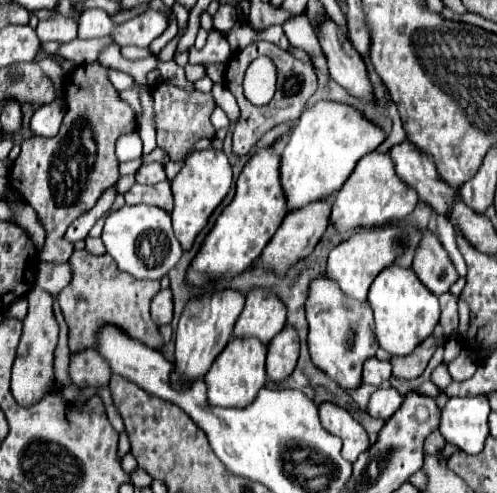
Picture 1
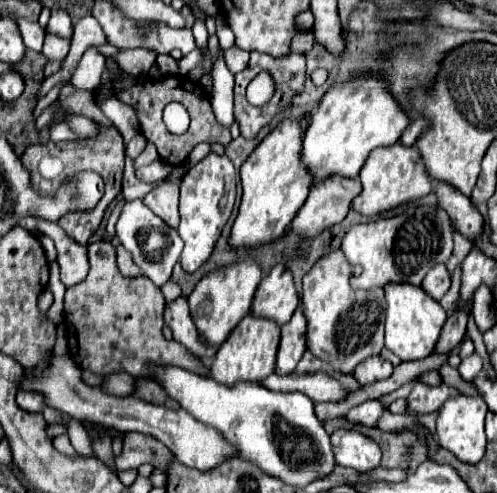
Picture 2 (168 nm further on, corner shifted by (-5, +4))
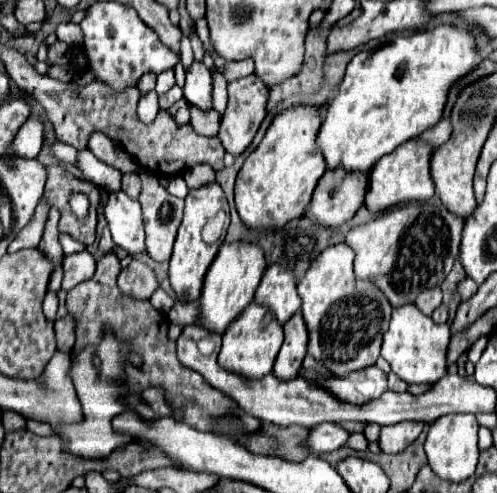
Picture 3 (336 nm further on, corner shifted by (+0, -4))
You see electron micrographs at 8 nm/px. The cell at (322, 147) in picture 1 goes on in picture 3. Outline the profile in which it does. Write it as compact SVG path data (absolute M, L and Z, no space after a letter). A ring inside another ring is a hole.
M446 24L406 38L396 38L378 50L358 52L350 60L338 96L328 104L326 118L322 120L322 126L316 134L316 146L326 160L326 168L334 170L344 164L344 170L348 172L368 172L384 154L390 154L402 142L420 136L442 118L448 88L452 82L468 74L478 62L480 56L476 54L474 36L464 28Z

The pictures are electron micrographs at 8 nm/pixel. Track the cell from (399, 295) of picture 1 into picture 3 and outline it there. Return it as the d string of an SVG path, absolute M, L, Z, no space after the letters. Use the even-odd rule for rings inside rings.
M402 304L392 310L390 328L384 334L382 358L392 366L392 372L408 384L438 382L446 374L446 350L450 342L450 326L436 324L424 316L414 304Z

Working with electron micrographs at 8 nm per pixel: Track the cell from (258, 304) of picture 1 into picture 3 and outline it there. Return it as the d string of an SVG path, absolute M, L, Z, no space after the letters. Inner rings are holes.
M270 264L256 290L254 302L270 308L276 314L276 320L286 324L296 312L300 312L300 298L296 294L292 272L286 272L280 264Z

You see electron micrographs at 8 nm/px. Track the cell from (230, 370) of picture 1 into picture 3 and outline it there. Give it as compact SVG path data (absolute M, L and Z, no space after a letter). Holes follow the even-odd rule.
M250 304L242 316L238 316L230 328L224 332L222 336L222 350L218 354L218 364L228 370L234 372L246 380L258 380L264 378L266 374L272 372L276 354L282 346L284 334L282 334L282 326L278 322L274 322L274 318L268 316L268 310L258 306L258 304Z

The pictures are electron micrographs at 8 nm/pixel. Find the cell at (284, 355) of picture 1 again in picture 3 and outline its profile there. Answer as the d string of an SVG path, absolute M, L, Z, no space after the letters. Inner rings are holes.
M294 314L284 324L284 344L276 356L272 374L278 380L290 380L300 372L302 360L306 356L306 344L308 344L308 332L306 324L300 314Z

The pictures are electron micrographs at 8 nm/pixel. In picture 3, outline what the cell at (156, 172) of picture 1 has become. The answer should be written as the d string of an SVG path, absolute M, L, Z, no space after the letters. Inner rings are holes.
M124 174L124 178L122 178L122 190L130 198L138 198L140 188L142 188L142 184L140 184L140 178L136 174Z

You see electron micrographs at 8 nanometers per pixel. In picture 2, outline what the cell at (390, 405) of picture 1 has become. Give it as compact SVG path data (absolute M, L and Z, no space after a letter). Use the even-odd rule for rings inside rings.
M367 400L355 408L351 408L347 414L343 414L345 420L349 420L351 424L363 424L363 426L375 426L375 422L379 420L379 416L385 412L385 408L381 406L379 400Z

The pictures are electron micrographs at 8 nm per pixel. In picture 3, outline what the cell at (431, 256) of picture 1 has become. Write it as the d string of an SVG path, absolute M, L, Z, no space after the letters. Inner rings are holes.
M434 286L434 288L426 288L426 290L422 290L422 294L418 296L418 300L414 302L424 314L432 314L434 312L434 308L438 308L440 304L442 304L442 290L438 288L438 286Z

